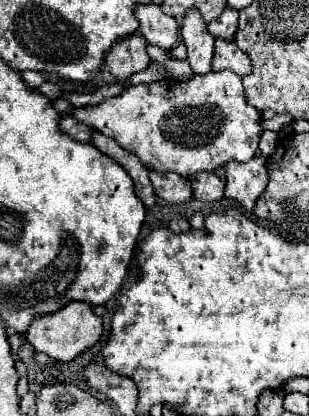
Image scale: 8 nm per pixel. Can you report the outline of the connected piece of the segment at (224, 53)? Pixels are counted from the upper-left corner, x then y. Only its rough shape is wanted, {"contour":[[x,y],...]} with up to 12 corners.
{"contour":[[216,40],[212,70],[250,74],[248,54],[234,42]]}

